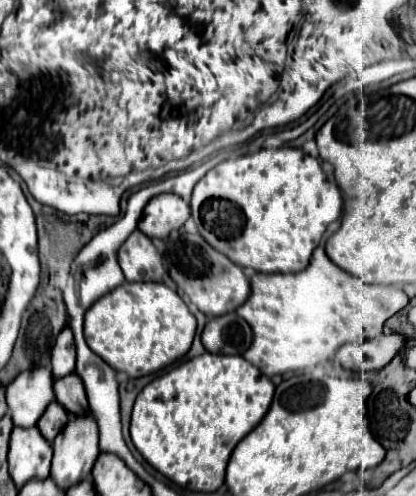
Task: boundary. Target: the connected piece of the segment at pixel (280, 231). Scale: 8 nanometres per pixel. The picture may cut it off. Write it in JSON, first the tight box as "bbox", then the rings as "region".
{"bbox":[190,146,342,272],"region":[[[284,146],[284,148],[272,148],[272,150],[260,150],[256,154],[248,154],[248,156],[240,156],[240,158],[230,158],[230,160],[224,160],[220,162],[218,166],[214,166],[196,186],[194,186],[194,192],[192,192],[192,202],[190,202],[190,208],[192,208],[192,218],[196,222],[196,228],[198,232],[202,234],[202,238],[218,252],[222,252],[224,256],[230,256],[230,260],[242,268],[254,268],[256,272],[300,272],[304,270],[308,264],[310,264],[310,256],[314,252],[314,248],[320,244],[320,238],[322,234],[326,232],[328,224],[332,224],[334,220],[340,218],[340,212],[342,212],[342,194],[338,190],[336,184],[328,182],[328,178],[324,176],[322,168],[320,168],[320,162],[308,154],[304,154],[300,148],[290,148],[290,146]]]}

